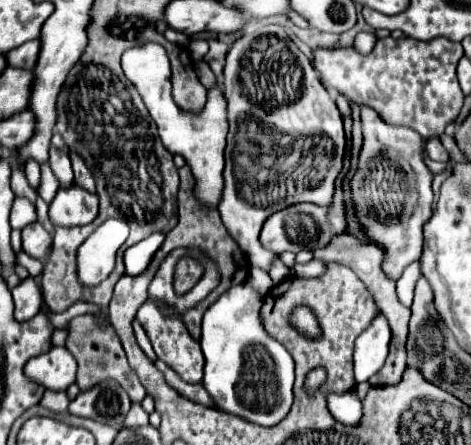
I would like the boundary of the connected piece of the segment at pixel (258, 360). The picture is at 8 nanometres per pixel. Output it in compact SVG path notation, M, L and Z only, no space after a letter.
M248 282L232 286L206 310L200 346L205 359L202 384L214 398L216 408L236 414L258 426L280 424L292 406L294 360L262 324L262 296Z

